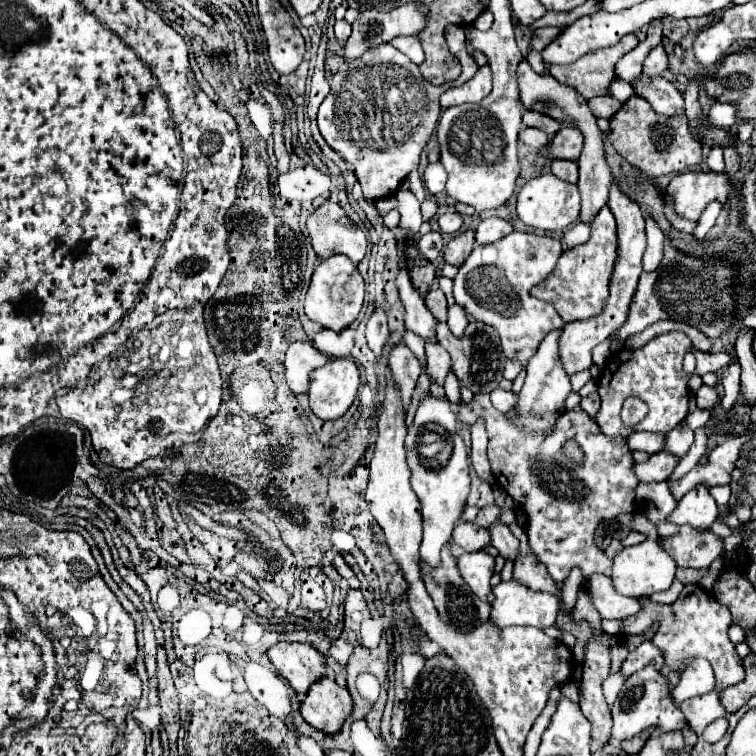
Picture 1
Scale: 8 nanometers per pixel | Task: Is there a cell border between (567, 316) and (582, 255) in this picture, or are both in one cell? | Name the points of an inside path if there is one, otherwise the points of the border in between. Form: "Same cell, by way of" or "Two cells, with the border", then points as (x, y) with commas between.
Same cell, by way of (579, 301), (579, 264)

